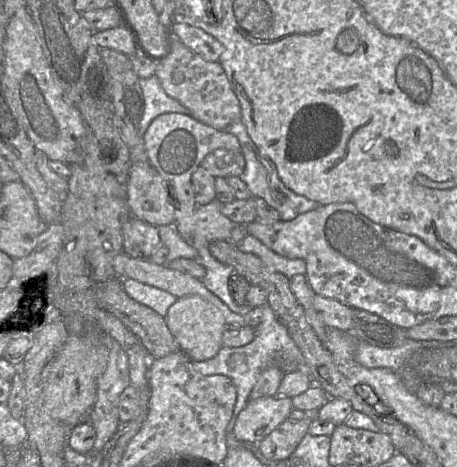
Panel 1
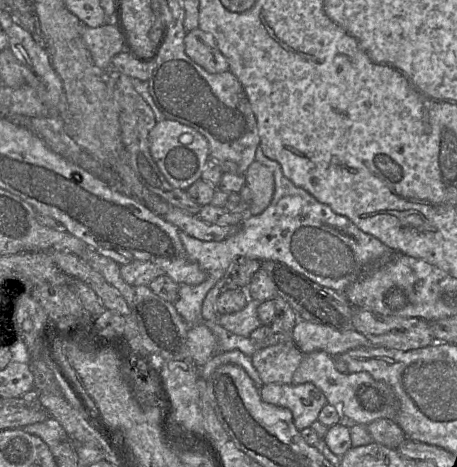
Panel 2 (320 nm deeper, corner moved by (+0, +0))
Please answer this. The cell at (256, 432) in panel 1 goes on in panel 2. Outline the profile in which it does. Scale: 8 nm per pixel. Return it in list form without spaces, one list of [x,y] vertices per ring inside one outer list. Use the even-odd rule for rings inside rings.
[[[312,383],[263,384],[259,394],[264,402],[289,409],[298,431],[317,421],[318,414],[327,403],[325,395]]]

